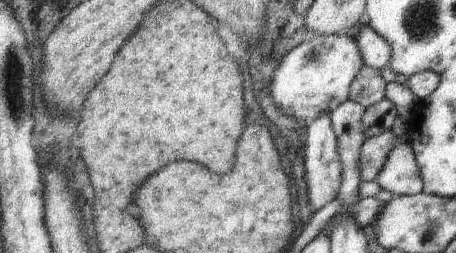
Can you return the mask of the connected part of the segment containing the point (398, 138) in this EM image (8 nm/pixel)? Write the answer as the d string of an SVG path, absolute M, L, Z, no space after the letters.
M396 115L391 127L395 146L388 150L384 166L375 177L379 189L389 191L394 196L413 196L419 194L422 189L419 169L406 139L407 128L408 124Z

